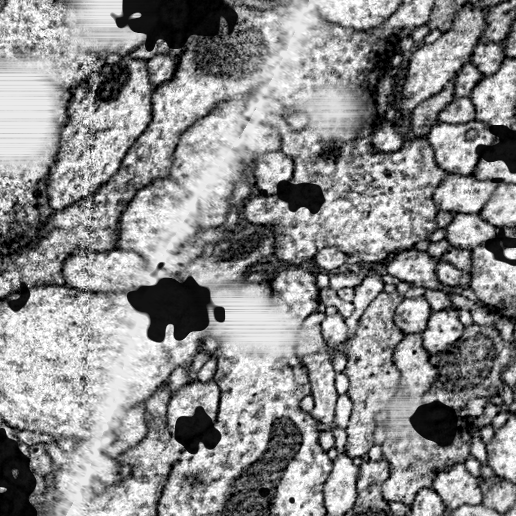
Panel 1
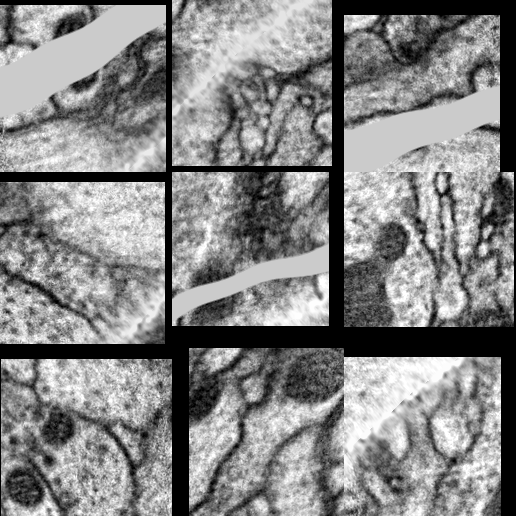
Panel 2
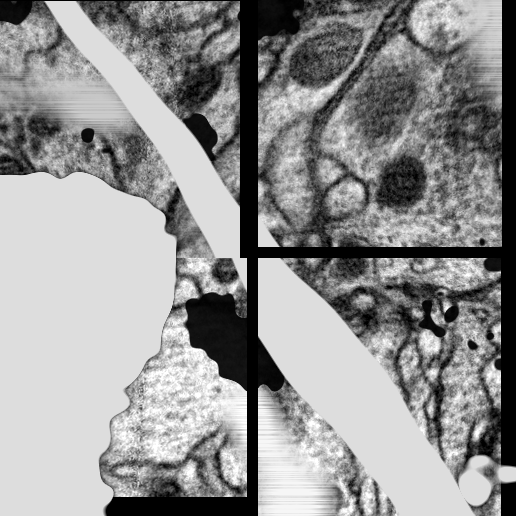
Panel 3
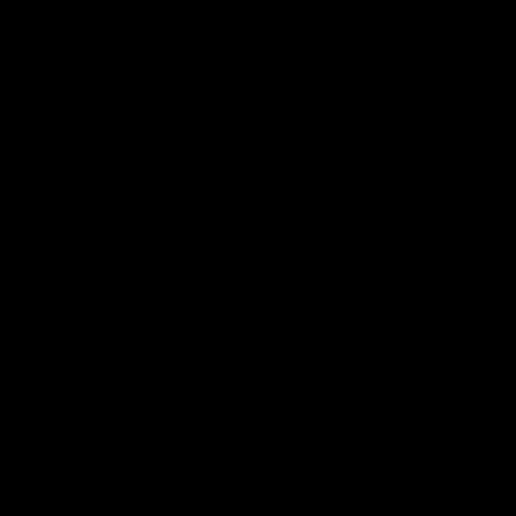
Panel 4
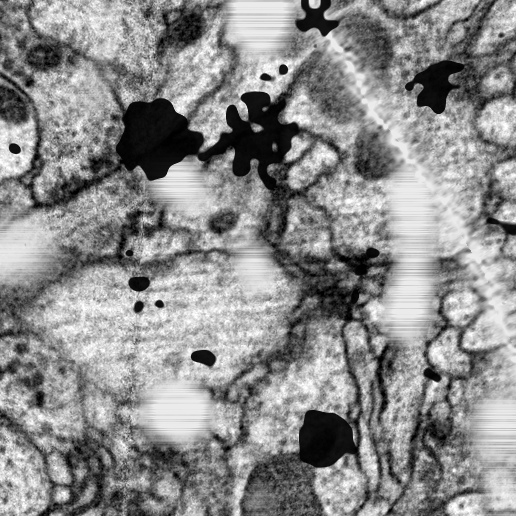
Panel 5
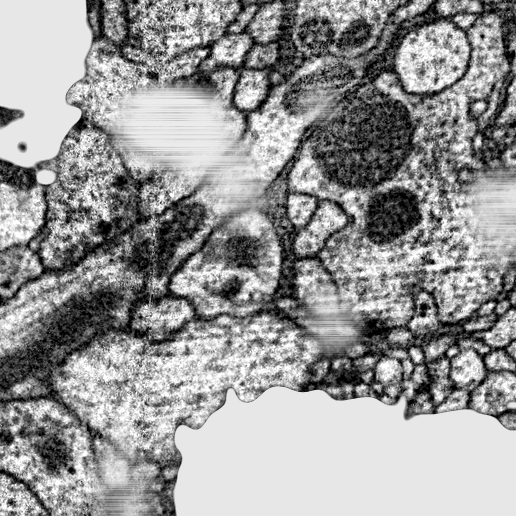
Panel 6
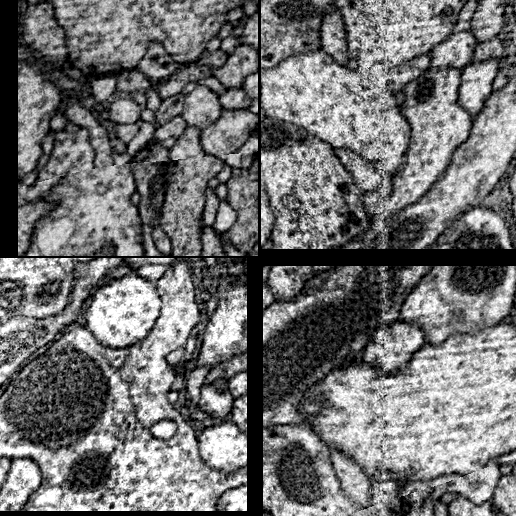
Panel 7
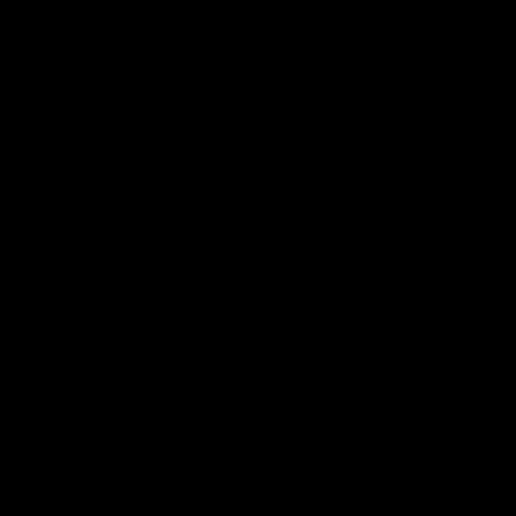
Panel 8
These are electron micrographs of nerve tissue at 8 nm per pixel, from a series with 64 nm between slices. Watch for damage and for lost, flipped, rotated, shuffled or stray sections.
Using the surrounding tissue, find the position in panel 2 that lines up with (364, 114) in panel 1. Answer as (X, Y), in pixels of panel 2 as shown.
(239, 244)

